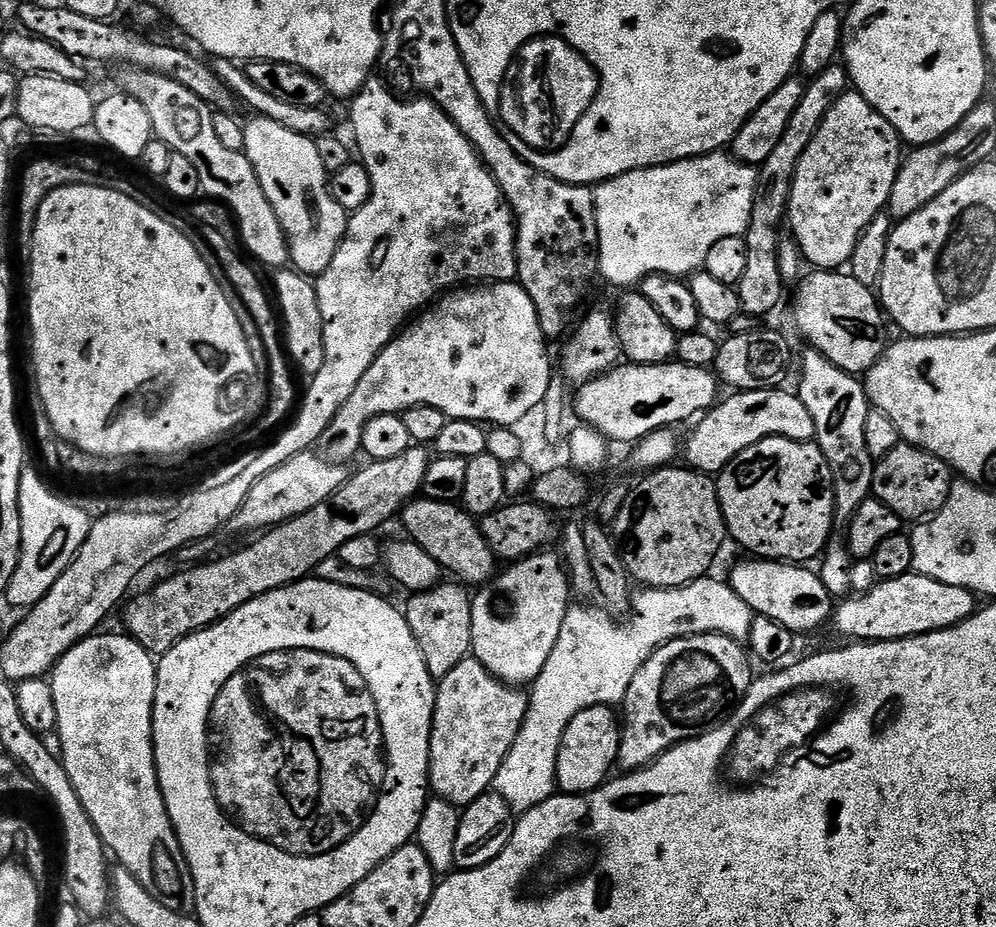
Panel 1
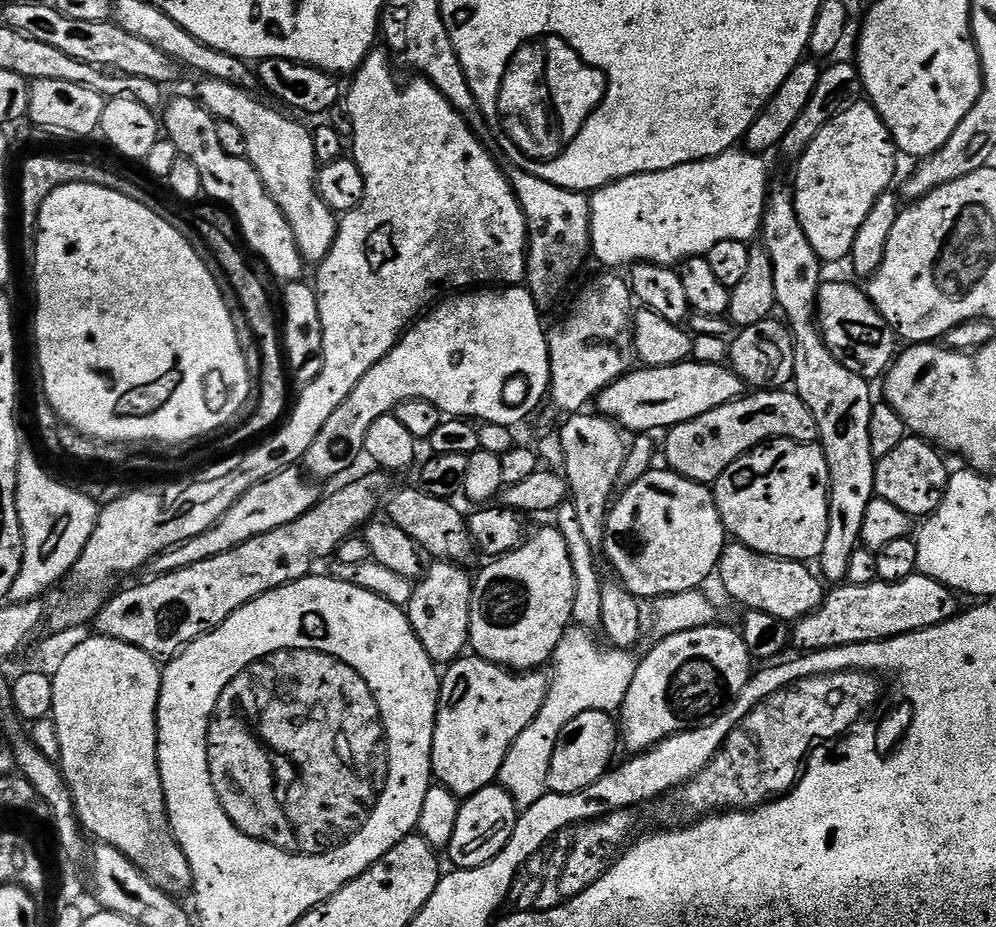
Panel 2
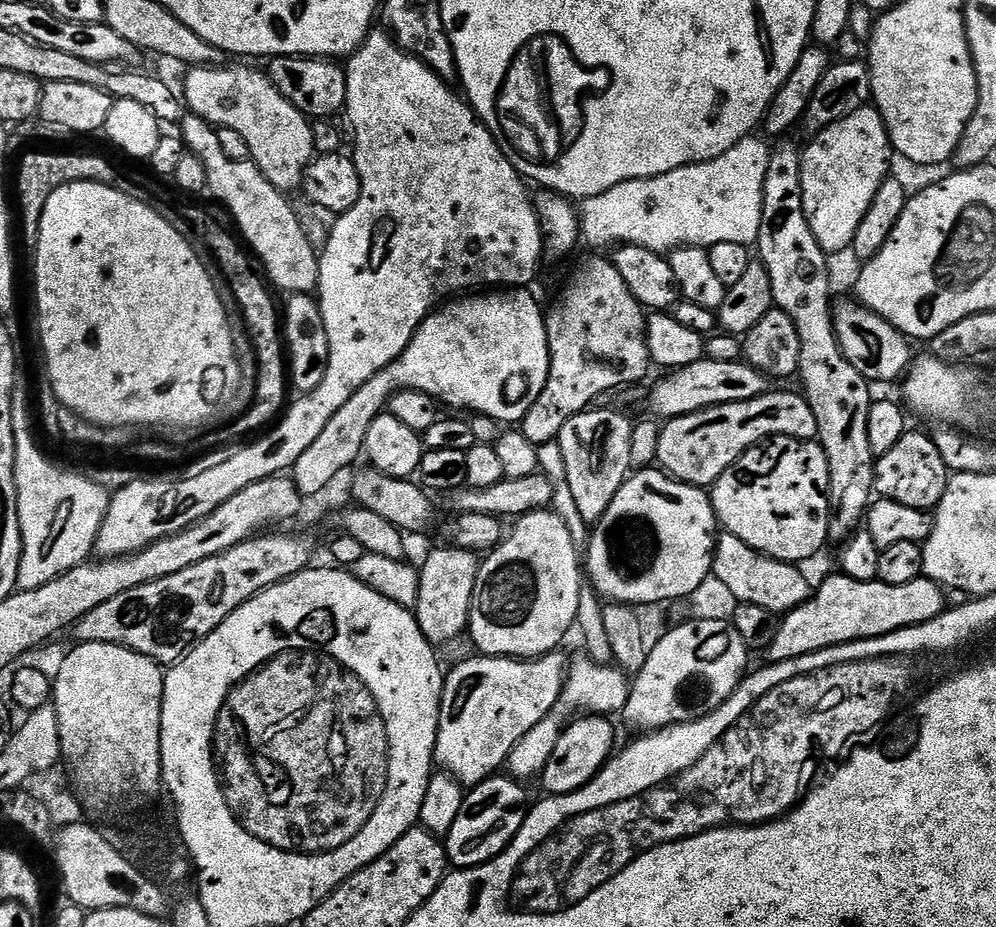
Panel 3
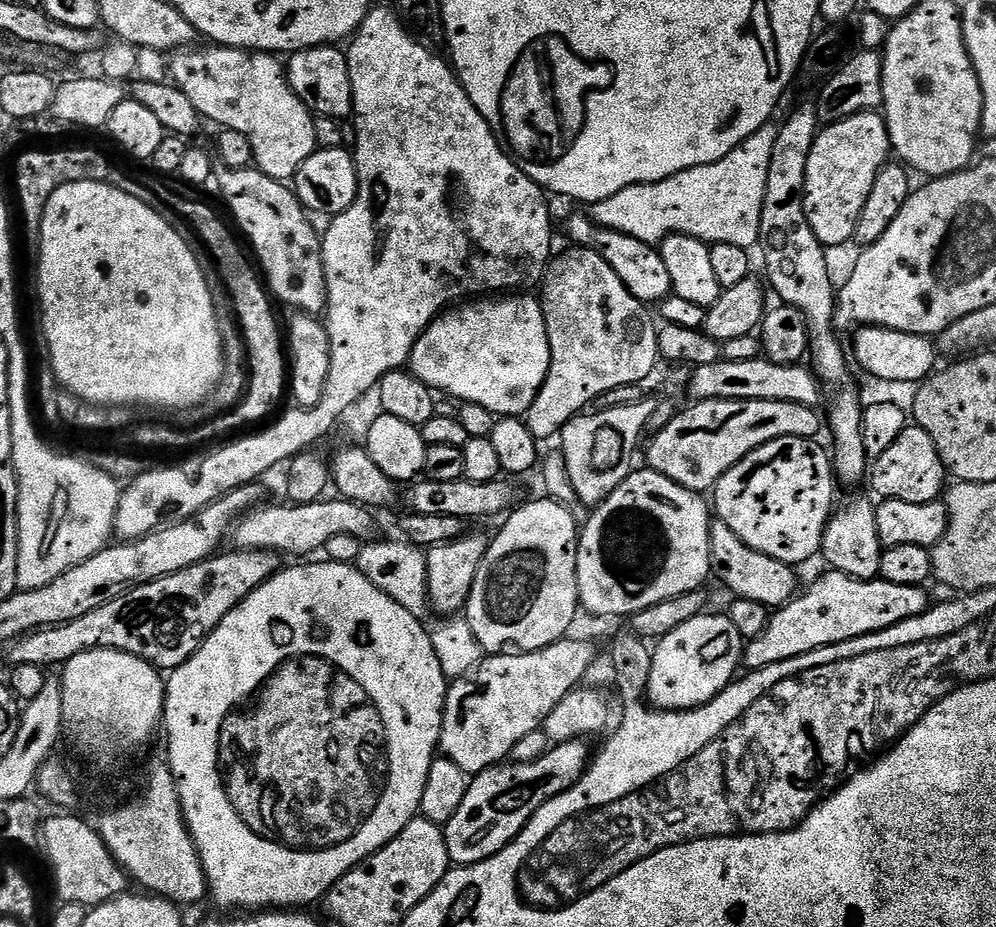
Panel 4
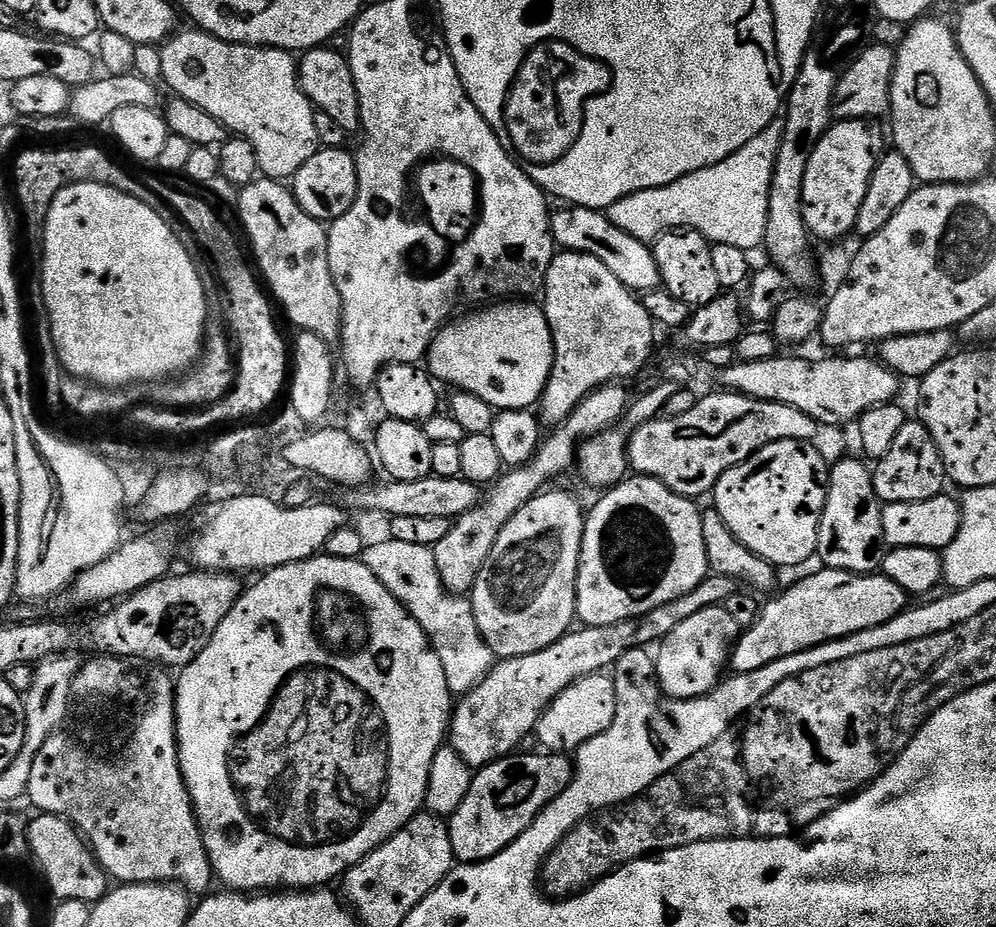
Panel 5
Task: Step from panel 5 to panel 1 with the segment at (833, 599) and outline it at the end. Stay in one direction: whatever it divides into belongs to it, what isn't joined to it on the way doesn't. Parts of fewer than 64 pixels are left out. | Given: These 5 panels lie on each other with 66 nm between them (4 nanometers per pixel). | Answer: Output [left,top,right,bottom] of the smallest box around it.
[834,574,978,642]

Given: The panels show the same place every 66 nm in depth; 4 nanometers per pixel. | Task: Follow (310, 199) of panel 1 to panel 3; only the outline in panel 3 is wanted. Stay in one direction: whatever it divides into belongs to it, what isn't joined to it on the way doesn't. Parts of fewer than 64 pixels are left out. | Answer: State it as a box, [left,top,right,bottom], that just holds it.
[182,66,314,193]

